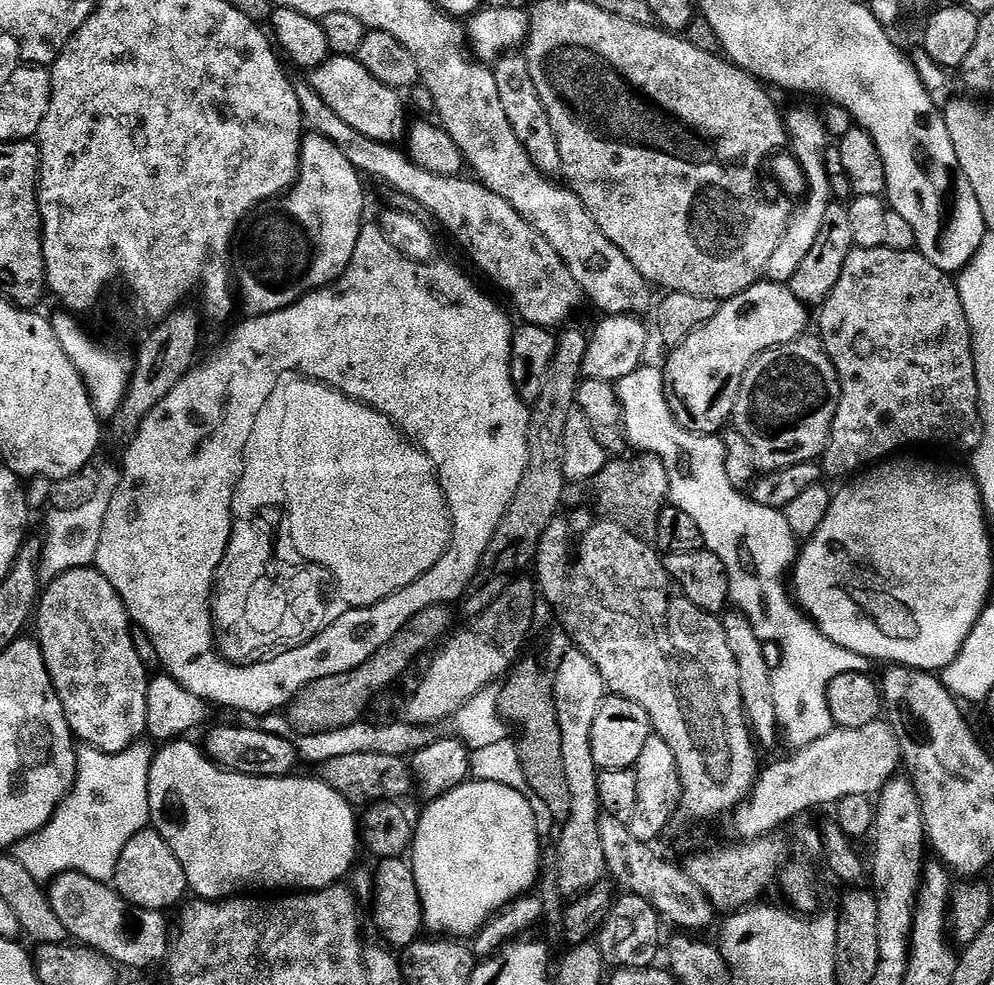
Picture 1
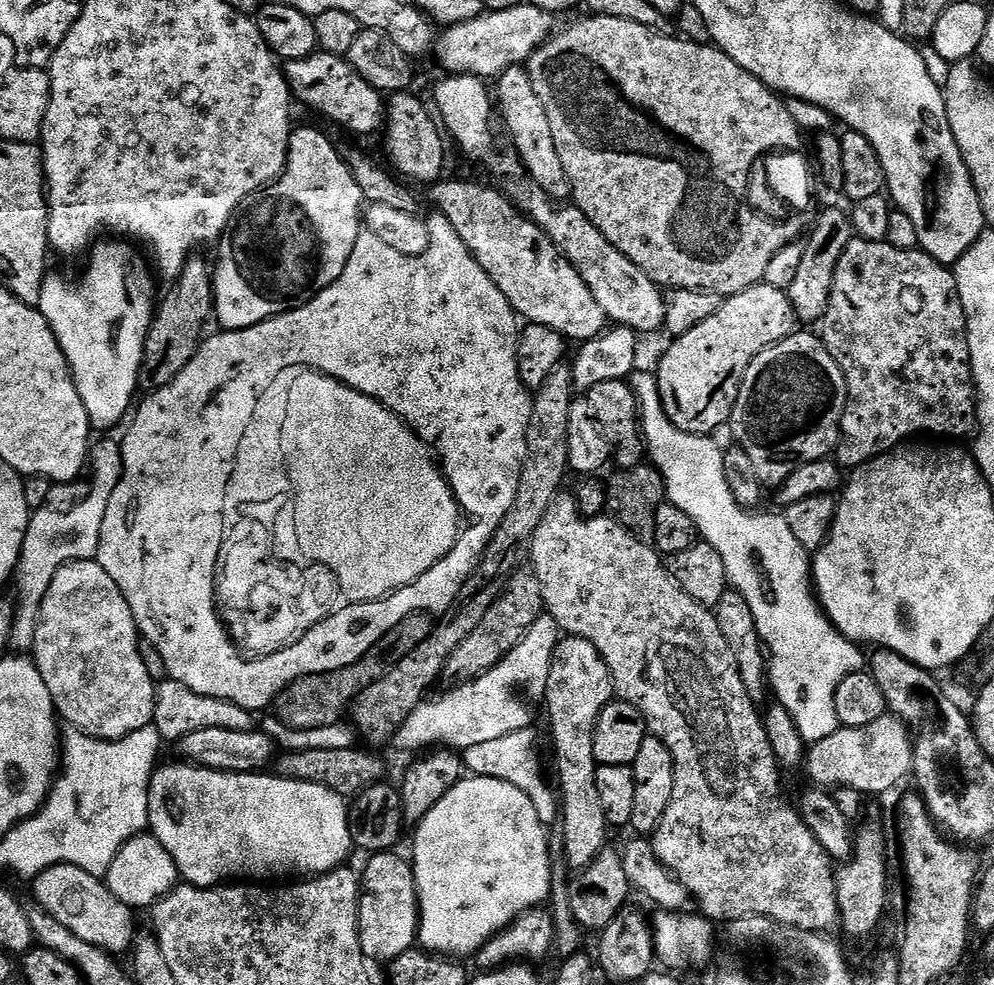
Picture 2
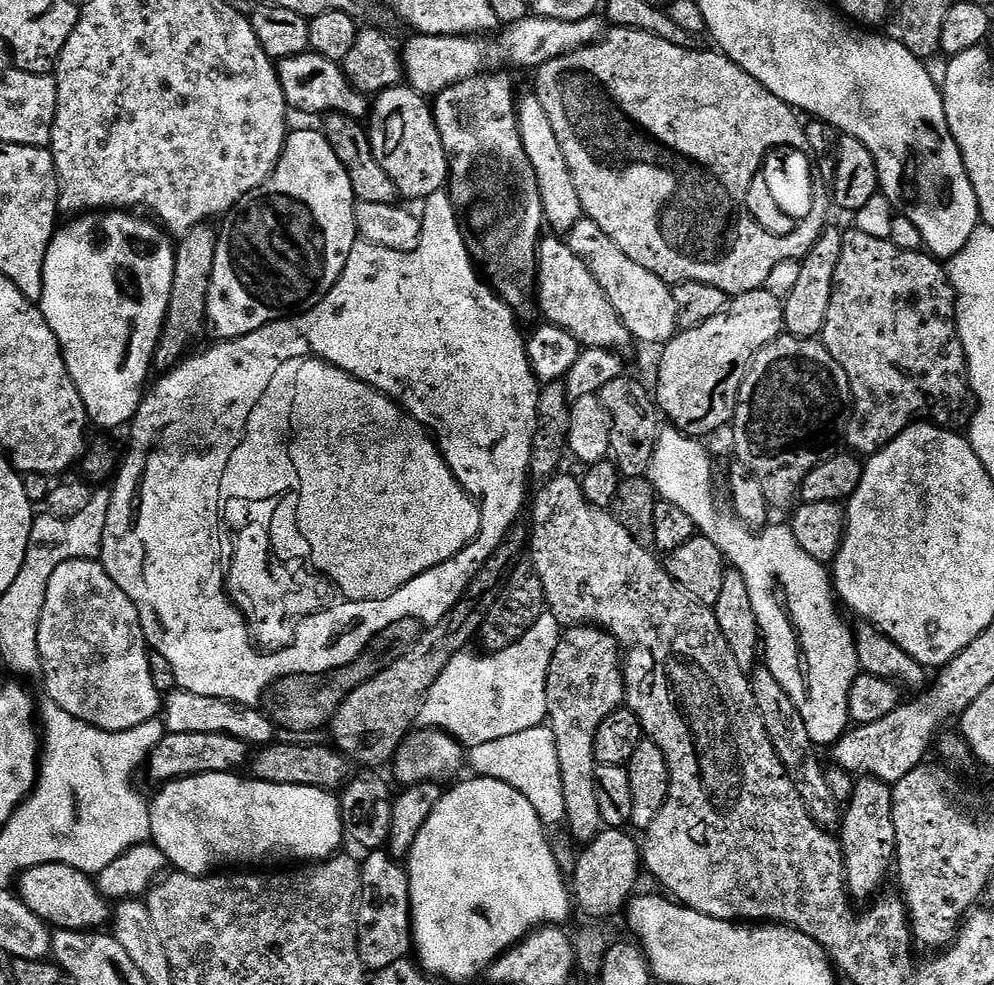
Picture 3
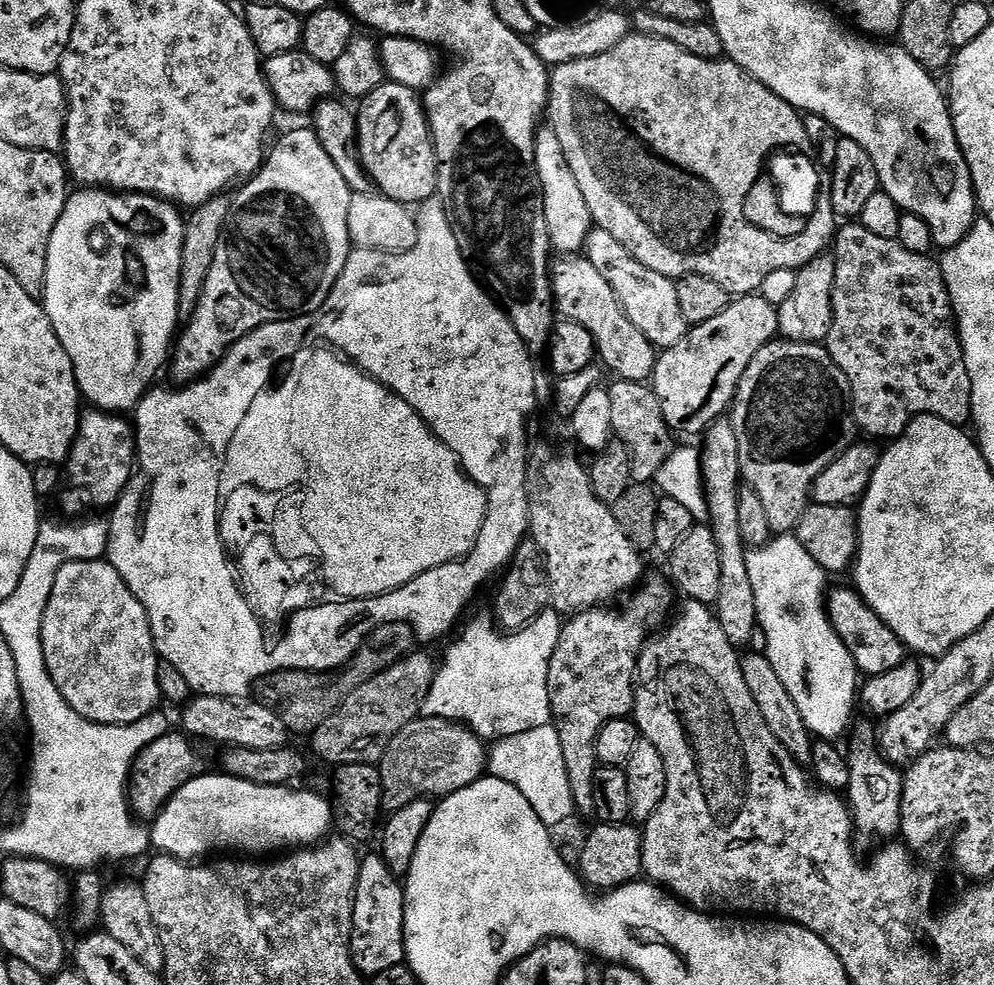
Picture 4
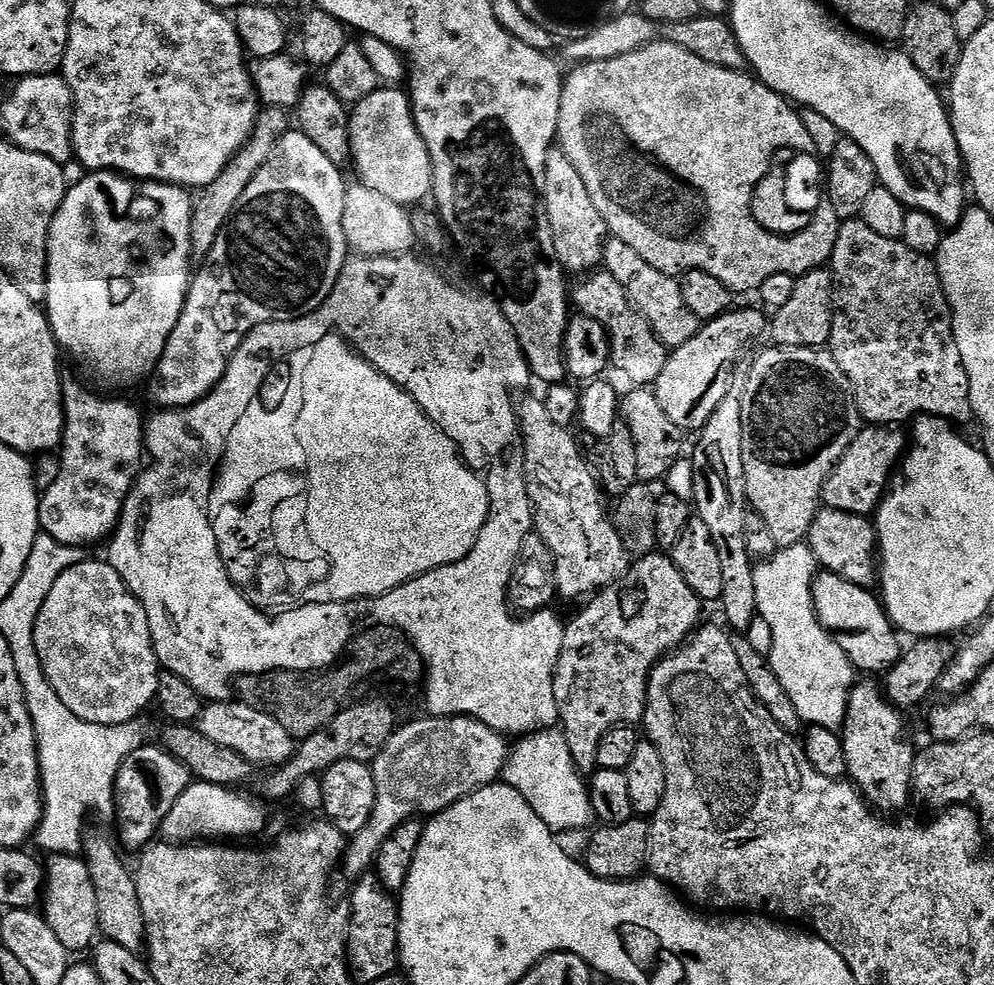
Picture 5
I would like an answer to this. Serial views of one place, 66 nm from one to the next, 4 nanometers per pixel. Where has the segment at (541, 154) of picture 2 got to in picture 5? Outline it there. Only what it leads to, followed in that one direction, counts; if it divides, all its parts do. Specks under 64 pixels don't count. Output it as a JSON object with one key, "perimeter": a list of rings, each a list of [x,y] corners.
{"perimeter":[[[554,150],[548,156],[548,162],[546,164],[546,206],[548,207],[548,217],[550,218],[550,234],[554,238],[554,250],[565,269],[569,273],[584,272],[580,274],[588,274],[593,270],[599,269],[604,263],[604,245],[609,239],[610,233],[606,222],[602,218],[602,214],[598,212],[598,206],[594,206],[594,198],[590,198],[590,190],[586,190],[586,182],[582,182],[582,174],[578,174],[578,170],[574,170],[574,162],[570,162],[570,158],[566,158],[566,154],[562,150]]]}

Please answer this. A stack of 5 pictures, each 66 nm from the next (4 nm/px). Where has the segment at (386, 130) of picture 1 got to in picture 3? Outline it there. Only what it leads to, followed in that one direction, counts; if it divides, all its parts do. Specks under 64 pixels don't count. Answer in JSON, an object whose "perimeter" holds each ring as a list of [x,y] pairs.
{"perimeter":[[[309,50],[294,58],[281,60],[276,64],[276,73],[282,94],[293,113],[305,112],[308,116],[320,118],[337,112],[363,121],[370,111],[369,97],[348,81],[343,67],[337,61],[322,58],[322,54]]]}

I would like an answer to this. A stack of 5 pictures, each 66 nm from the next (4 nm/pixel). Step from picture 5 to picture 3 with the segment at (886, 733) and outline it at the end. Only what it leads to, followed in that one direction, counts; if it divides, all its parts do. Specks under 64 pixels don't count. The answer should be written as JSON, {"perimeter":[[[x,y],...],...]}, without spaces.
{"perimeter":[[[872,776],[856,780],[856,789],[843,809],[838,825],[838,839],[840,848],[844,851],[844,878],[851,895],[857,901],[871,901],[881,891],[880,883],[890,876],[896,862],[891,784]]]}

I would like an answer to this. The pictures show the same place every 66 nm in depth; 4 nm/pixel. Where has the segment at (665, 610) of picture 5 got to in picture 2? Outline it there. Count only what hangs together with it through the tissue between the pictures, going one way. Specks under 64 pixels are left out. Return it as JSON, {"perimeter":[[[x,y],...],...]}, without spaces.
{"perimeter":[[[565,635],[560,643],[556,645],[556,649],[552,655],[552,665],[548,671],[548,681],[544,687],[542,703],[548,707],[548,724],[552,727],[552,748],[556,751],[556,776],[560,779],[560,788],[558,786],[558,799],[560,803],[558,821],[562,823],[563,829],[566,830],[566,858],[569,859],[569,865],[573,870],[583,870],[588,868],[590,862],[594,862],[594,858],[598,858],[598,854],[604,851],[606,845],[609,843],[608,835],[610,835],[610,829],[606,822],[606,814],[602,814],[602,801],[598,799],[598,786],[596,785],[596,770],[598,765],[594,758],[594,730],[596,729],[596,723],[598,722],[598,714],[602,714],[602,710],[608,704],[611,704],[613,699],[612,676],[608,673],[606,662],[598,654],[596,647],[590,642],[586,642],[577,636]]]}

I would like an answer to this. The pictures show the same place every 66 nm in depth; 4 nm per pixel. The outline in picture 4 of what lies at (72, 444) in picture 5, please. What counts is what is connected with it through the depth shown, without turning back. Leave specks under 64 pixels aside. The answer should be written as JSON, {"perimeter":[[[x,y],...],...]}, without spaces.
{"perimeter":[[[88,410],[80,417],[80,429],[66,461],[66,476],[71,487],[87,494],[93,505],[111,509],[130,482],[136,467],[136,434],[131,423],[123,415]]]}

